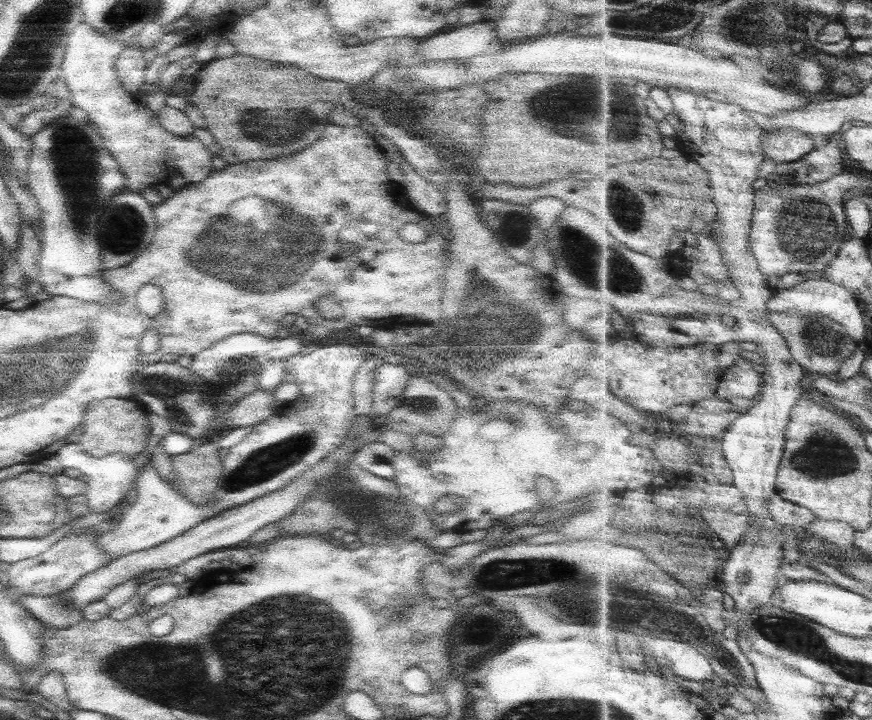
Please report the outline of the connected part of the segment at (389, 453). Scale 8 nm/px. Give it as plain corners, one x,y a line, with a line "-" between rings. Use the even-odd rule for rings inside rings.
371,442
360,447
354,456
354,462
364,471
385,479
395,478
393,460
395,449
385,442

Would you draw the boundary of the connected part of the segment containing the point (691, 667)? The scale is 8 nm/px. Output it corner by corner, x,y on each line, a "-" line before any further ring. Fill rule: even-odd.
644,636
642,648
646,658
654,658
658,664
670,666
681,678
696,682
706,682
716,678
710,659
689,642

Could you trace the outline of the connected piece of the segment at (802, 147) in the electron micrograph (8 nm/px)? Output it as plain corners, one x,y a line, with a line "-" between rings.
781,128
775,132
764,133
763,153
766,158
778,163
796,162
814,152
821,142
811,134
793,128

